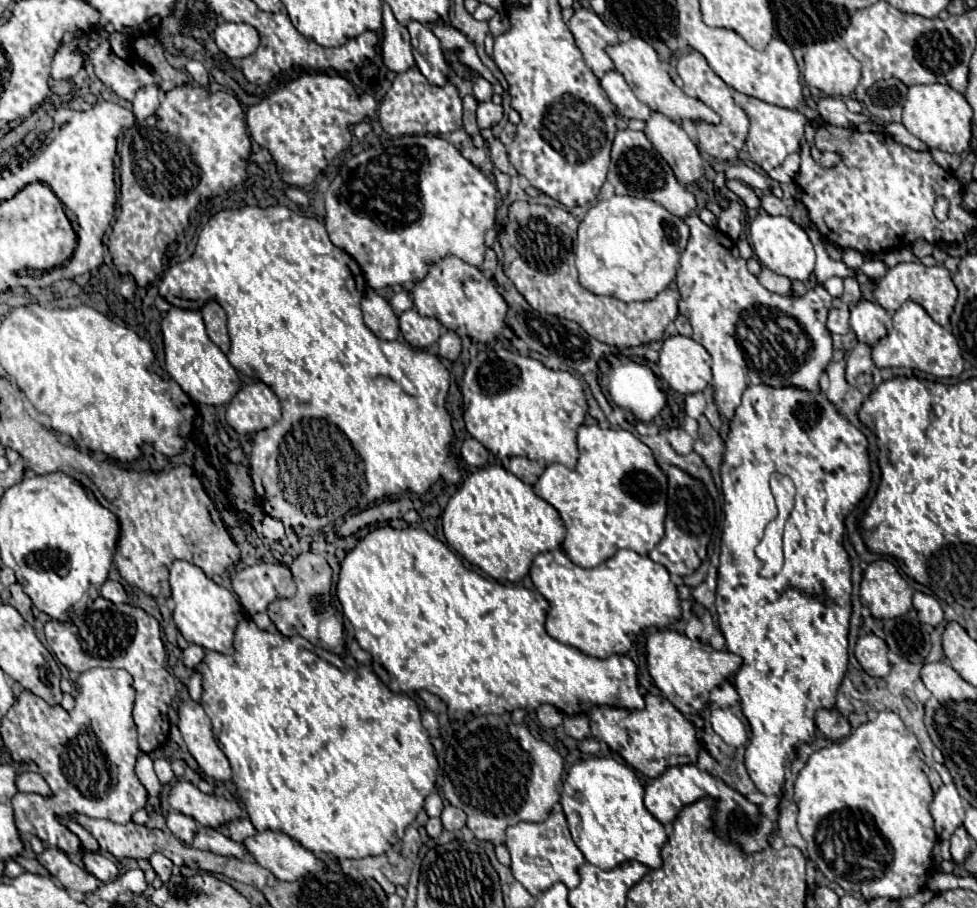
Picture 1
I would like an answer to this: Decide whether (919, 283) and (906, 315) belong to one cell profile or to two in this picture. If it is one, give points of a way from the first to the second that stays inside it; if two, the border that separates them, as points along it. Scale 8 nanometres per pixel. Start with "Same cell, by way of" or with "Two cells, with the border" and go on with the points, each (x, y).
Two cells, with the border (892, 315), (906, 301), (914, 301), (914, 303), (921, 305), (936, 323), (939, 323), (942, 327), (950, 328)

